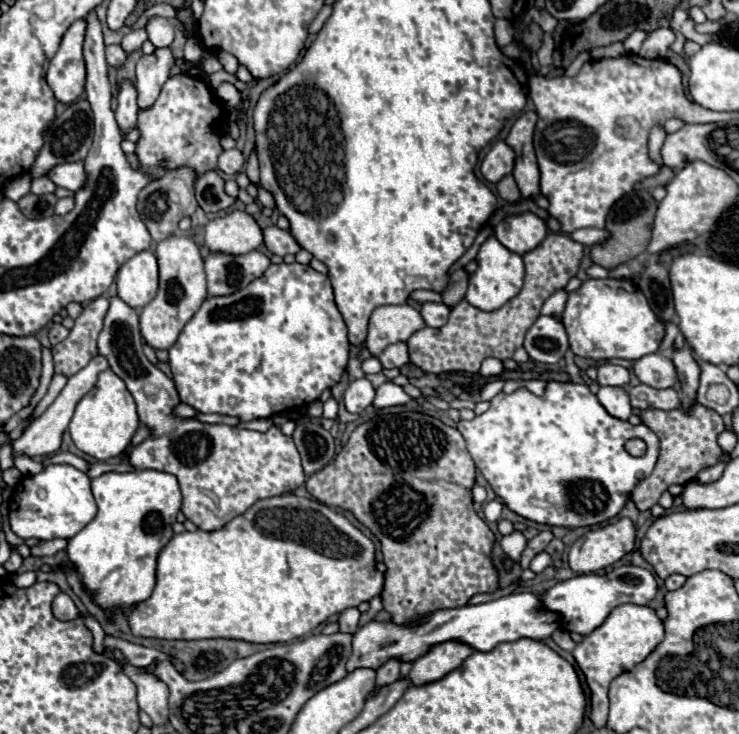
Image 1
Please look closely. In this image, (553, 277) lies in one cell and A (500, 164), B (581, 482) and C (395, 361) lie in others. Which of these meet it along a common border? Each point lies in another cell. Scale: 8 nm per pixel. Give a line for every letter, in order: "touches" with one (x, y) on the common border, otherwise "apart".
A: apart
B: apart
C: touches (407, 351)

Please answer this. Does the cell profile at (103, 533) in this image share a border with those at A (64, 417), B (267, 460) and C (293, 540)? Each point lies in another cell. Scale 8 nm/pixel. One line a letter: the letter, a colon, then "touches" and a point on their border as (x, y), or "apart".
A: apart
B: touches (169, 473)
C: touches (155, 574)

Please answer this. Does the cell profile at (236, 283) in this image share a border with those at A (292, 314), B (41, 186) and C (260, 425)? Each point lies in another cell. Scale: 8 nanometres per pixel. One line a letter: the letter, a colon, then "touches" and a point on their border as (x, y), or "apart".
A: touches (242, 287)
B: apart
C: apart

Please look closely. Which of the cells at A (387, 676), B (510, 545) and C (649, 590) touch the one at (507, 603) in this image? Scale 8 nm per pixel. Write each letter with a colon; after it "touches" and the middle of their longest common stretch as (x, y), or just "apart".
A: touches (390, 659)
B: apart
C: touches (551, 610)

